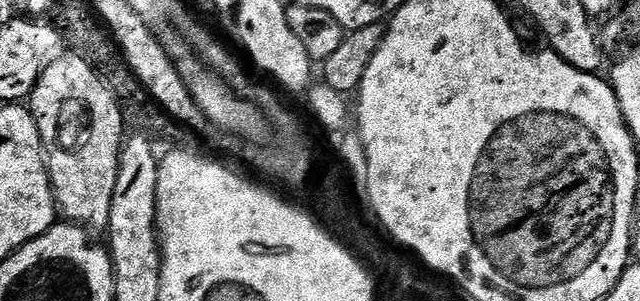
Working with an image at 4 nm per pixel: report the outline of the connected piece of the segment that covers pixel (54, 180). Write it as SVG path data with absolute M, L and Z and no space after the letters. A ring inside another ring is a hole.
M75 52L54 59L38 79L30 98L32 118L44 144L48 178L59 216L89 230L107 230L126 122L103 79Z

